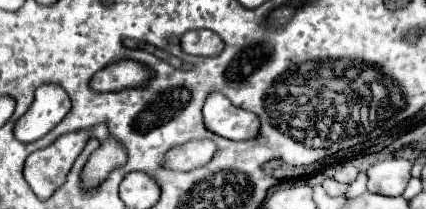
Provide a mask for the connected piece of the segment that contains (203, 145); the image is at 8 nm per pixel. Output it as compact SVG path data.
M197 139L185 145L177 145L167 151L163 167L171 171L191 171L207 165L217 151L217 145L211 139Z

